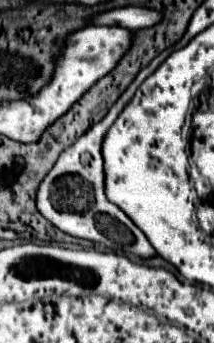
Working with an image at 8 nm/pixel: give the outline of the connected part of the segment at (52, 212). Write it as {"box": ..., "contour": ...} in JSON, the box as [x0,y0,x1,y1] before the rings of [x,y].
{"box":[38,93,148,259],"contour":[[[124,93],[124,97],[120,97],[114,103],[114,107],[108,111],[108,115],[100,123],[92,125],[78,139],[78,143],[74,143],[72,147],[68,147],[68,151],[64,151],[64,155],[60,155],[60,159],[56,161],[52,171],[40,183],[38,207],[40,207],[40,213],[52,225],[56,225],[60,231],[64,231],[72,237],[102,243],[108,249],[112,249],[116,253],[124,253],[128,257],[136,255],[140,259],[148,259],[146,235],[128,219],[128,215],[124,215],[124,211],[120,211],[120,207],[110,203],[104,193],[102,141],[104,141],[108,129],[112,127],[112,123],[116,121],[116,117],[122,113],[128,99],[130,99],[130,95]]]}

